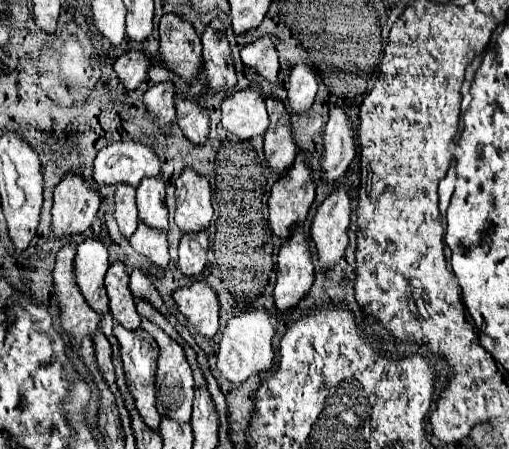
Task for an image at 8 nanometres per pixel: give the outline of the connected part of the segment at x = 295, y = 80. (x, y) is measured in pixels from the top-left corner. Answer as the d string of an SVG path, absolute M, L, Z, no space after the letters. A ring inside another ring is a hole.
M296 64L290 72L290 90L288 90L288 102L294 112L304 112L314 102L318 90L316 72L308 64Z

